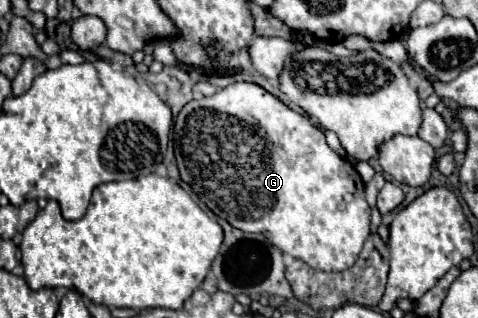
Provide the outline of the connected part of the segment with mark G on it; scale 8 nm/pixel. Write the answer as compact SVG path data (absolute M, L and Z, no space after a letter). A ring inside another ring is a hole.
M240 82L218 90L214 96L188 102L174 122L174 152L180 178L216 216L228 220L234 228L242 232L262 232L282 252L322 272L342 272L356 262L370 234L370 206L364 198L360 174L326 144L322 130L316 128L308 116L290 110L264 88ZM260 127L266 130L265 150L270 155L266 160L262 156Z

